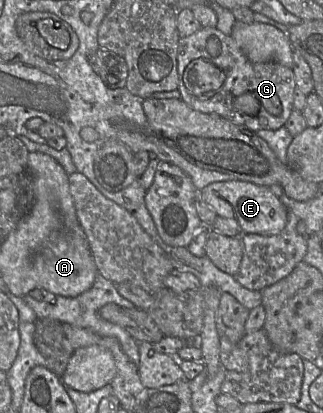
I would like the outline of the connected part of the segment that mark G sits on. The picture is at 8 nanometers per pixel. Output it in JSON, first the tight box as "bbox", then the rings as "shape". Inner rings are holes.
{"bbox":[177,27,296,133],"shape":[[[201,27],[187,37],[180,37],[177,69],[177,90],[184,103],[196,111],[217,114],[255,133],[259,130],[277,130],[283,127],[293,110],[296,89],[293,70],[276,62],[252,63],[243,54],[234,38],[231,35],[225,35],[216,27]],[[197,58],[211,62],[225,74],[225,81],[221,88],[205,100],[191,95],[181,82],[186,66]]]}

